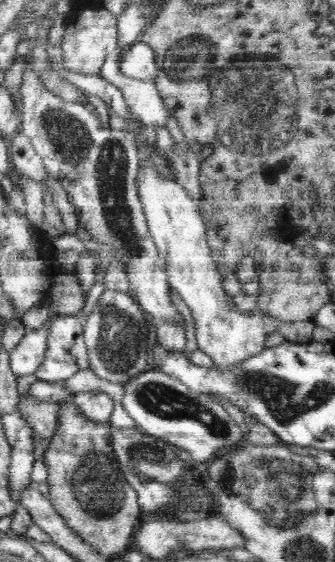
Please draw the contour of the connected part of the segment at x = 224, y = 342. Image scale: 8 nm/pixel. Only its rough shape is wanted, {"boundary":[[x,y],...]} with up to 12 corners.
{"boundary":[[139,168],[141,205],[198,348],[226,373],[280,320],[222,289],[196,200]]}

